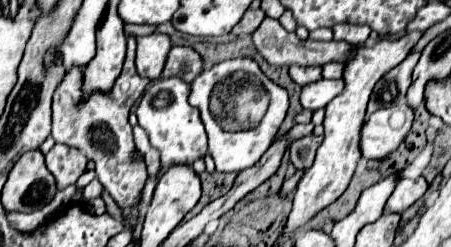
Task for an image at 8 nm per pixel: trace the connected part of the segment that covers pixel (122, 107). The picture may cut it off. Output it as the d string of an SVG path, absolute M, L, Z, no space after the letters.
M128 36L128 54L122 72L116 78L116 84L108 92L92 92L90 96L84 96L82 90L84 72L82 68L70 68L54 92L54 104L52 104L52 138L56 142L82 150L88 160L94 160L98 180L102 182L102 186L116 204L124 210L128 218L128 226L136 224L136 212L132 210L132 206L138 202L148 174L146 164L136 162L132 158L134 140L132 140L132 126L128 122L128 114L130 108L136 104L136 100L140 100L140 96L144 94L148 84L152 84L152 80L144 80L136 72L134 58L136 58L136 36Z

